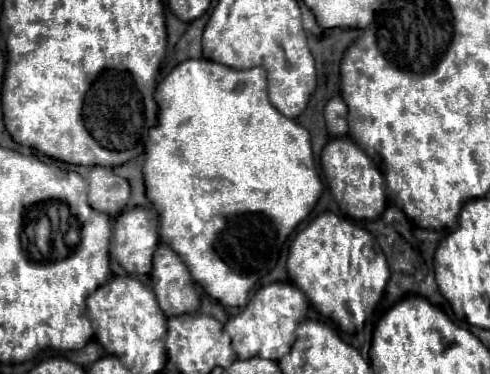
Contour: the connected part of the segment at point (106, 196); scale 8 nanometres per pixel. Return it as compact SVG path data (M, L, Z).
M93 166L89 174L89 204L97 212L117 216L129 200L129 182L115 176L111 168Z

